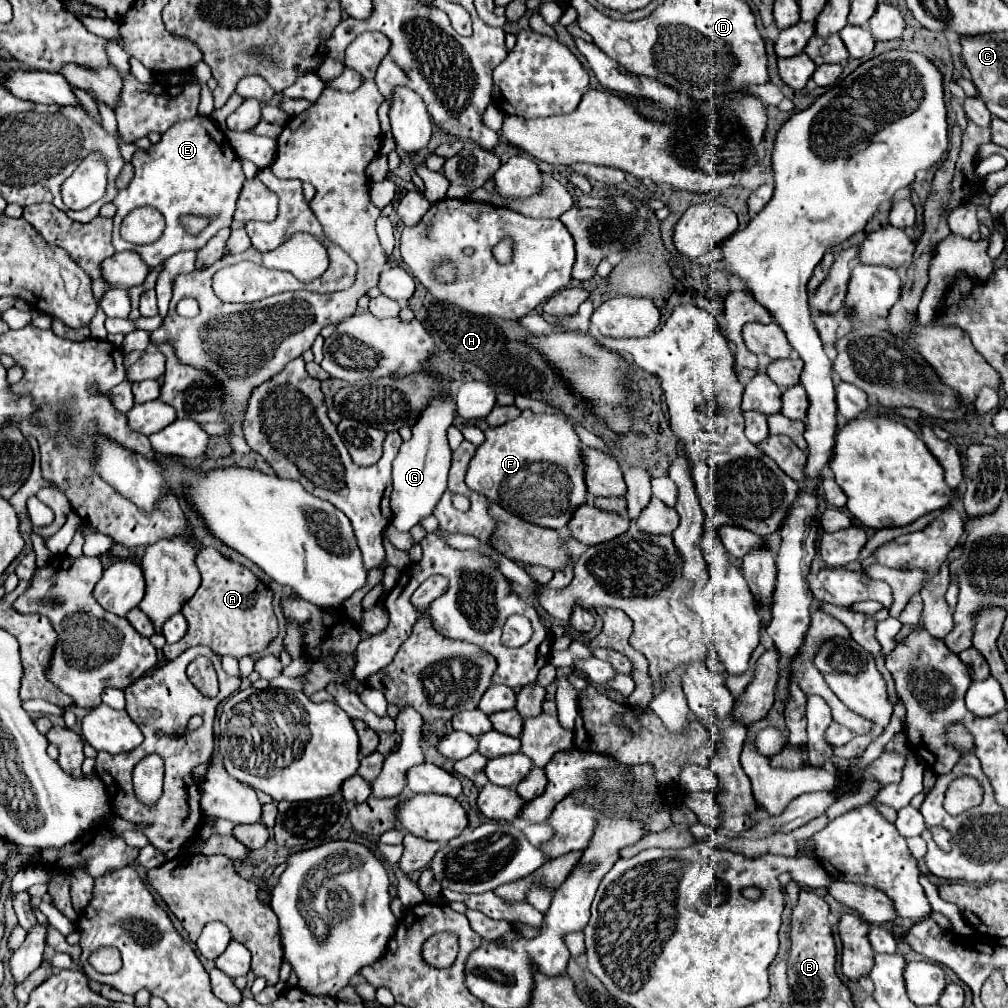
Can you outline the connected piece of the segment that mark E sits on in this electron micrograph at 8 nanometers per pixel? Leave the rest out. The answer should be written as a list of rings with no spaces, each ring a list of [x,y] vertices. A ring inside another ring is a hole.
[[[199,114],[187,120],[179,120],[161,136],[159,144],[133,156],[131,164],[135,168],[135,176],[131,184],[125,190],[119,190],[117,198],[113,200],[113,204],[117,206],[117,214],[113,218],[113,246],[117,252],[133,250],[143,256],[149,268],[153,268],[181,250],[199,250],[221,228],[231,226],[235,202],[245,176],[235,150],[211,122],[213,120],[209,116]],[[143,206],[151,206],[163,214],[165,230],[155,244],[135,246],[121,238],[119,228],[123,218],[131,210]],[[181,216],[207,216],[209,224],[199,234],[189,234],[181,224]]]

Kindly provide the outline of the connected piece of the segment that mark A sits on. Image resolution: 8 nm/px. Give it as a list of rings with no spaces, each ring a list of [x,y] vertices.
[[[207,546],[201,550],[201,586],[191,600],[183,604],[181,614],[187,618],[187,634],[169,646],[163,646],[167,660],[175,660],[191,646],[205,644],[219,656],[249,656],[263,652],[279,634],[277,616],[273,612],[273,592],[245,566],[225,558],[219,550]]]

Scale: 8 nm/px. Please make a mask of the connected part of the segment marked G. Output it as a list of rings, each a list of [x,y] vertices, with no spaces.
[[[445,394],[433,396],[429,400],[427,408],[421,410],[421,416],[415,422],[415,426],[411,428],[411,432],[413,432],[411,440],[401,444],[399,454],[393,460],[393,476],[391,476],[393,478],[393,492],[391,492],[393,518],[391,518],[391,524],[399,532],[409,532],[423,518],[431,516],[437,502],[441,500],[441,496],[447,488],[447,472],[449,472],[449,466],[451,466],[451,450],[449,450],[449,444],[447,444],[447,428],[453,424],[453,420],[455,420],[455,400],[453,400],[453,396],[445,396]]]

